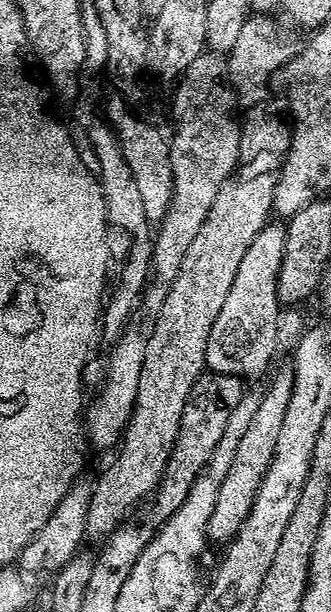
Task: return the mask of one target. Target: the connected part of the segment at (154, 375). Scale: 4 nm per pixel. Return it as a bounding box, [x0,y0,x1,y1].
[84,175,276,536]

